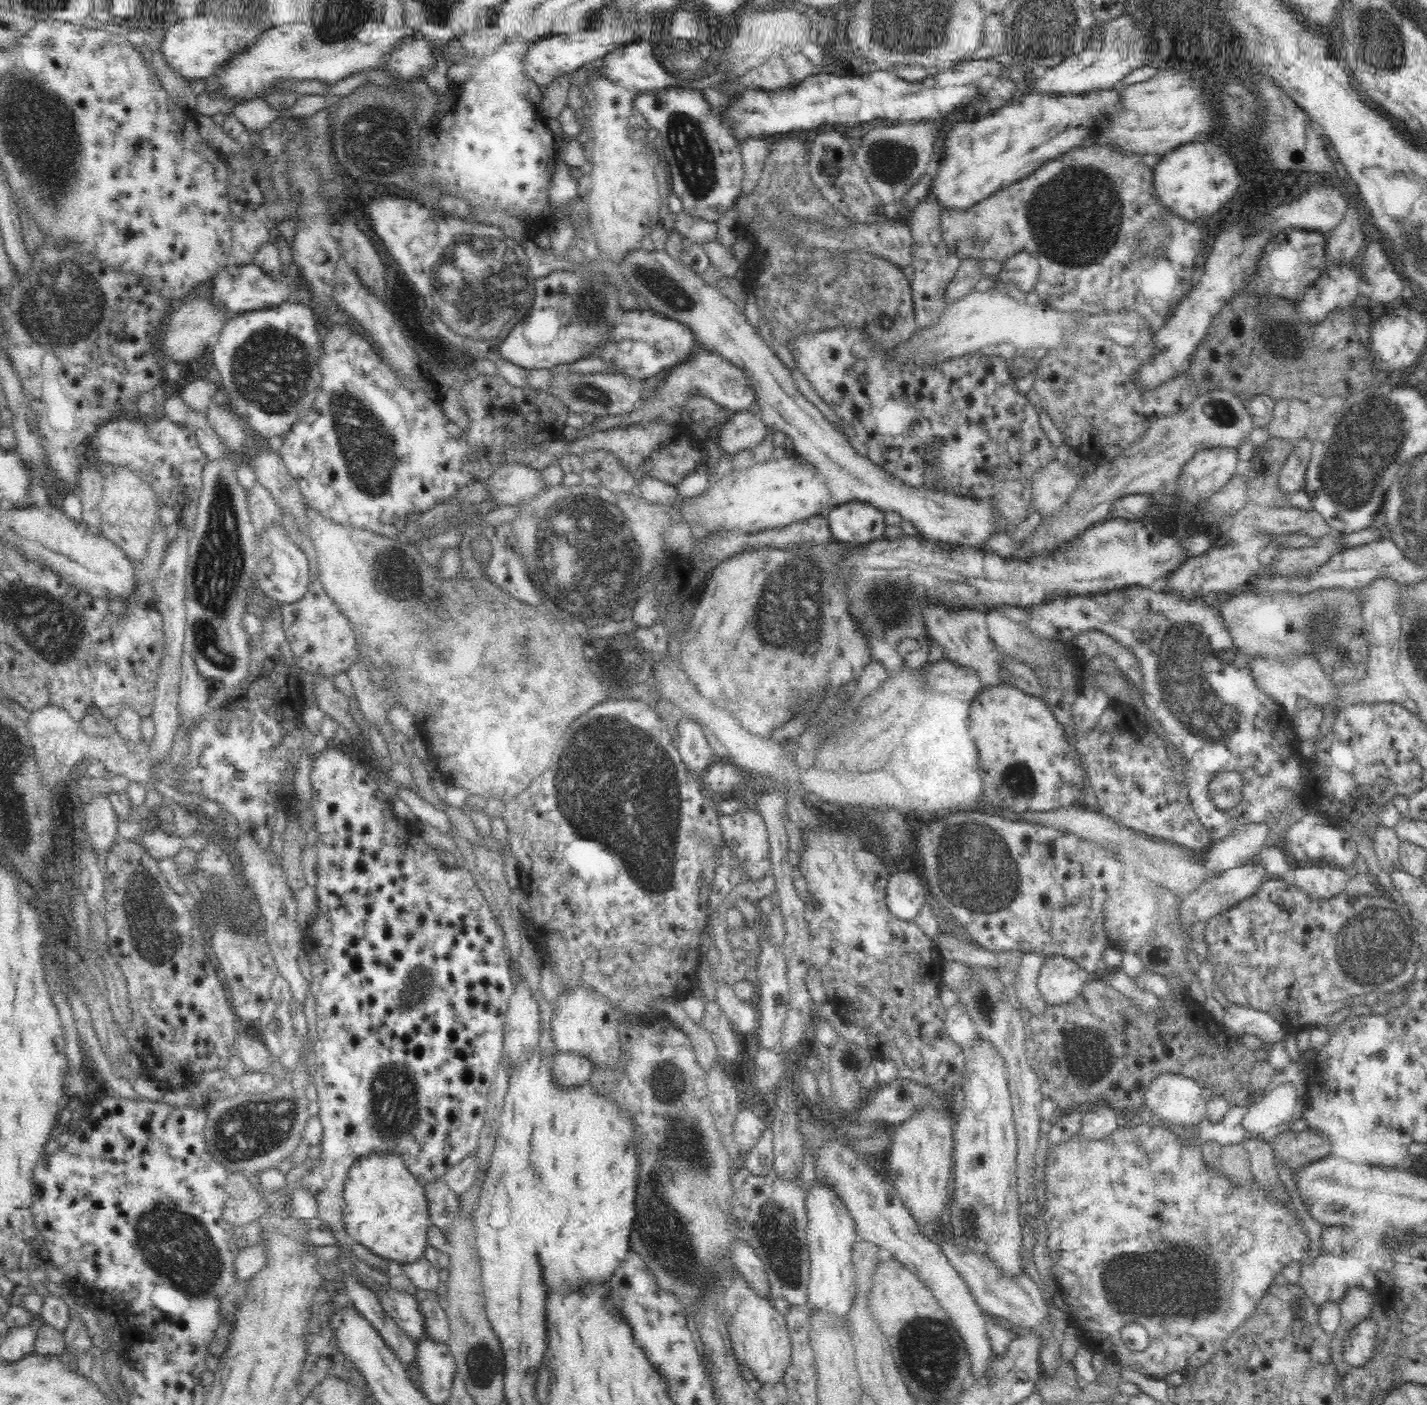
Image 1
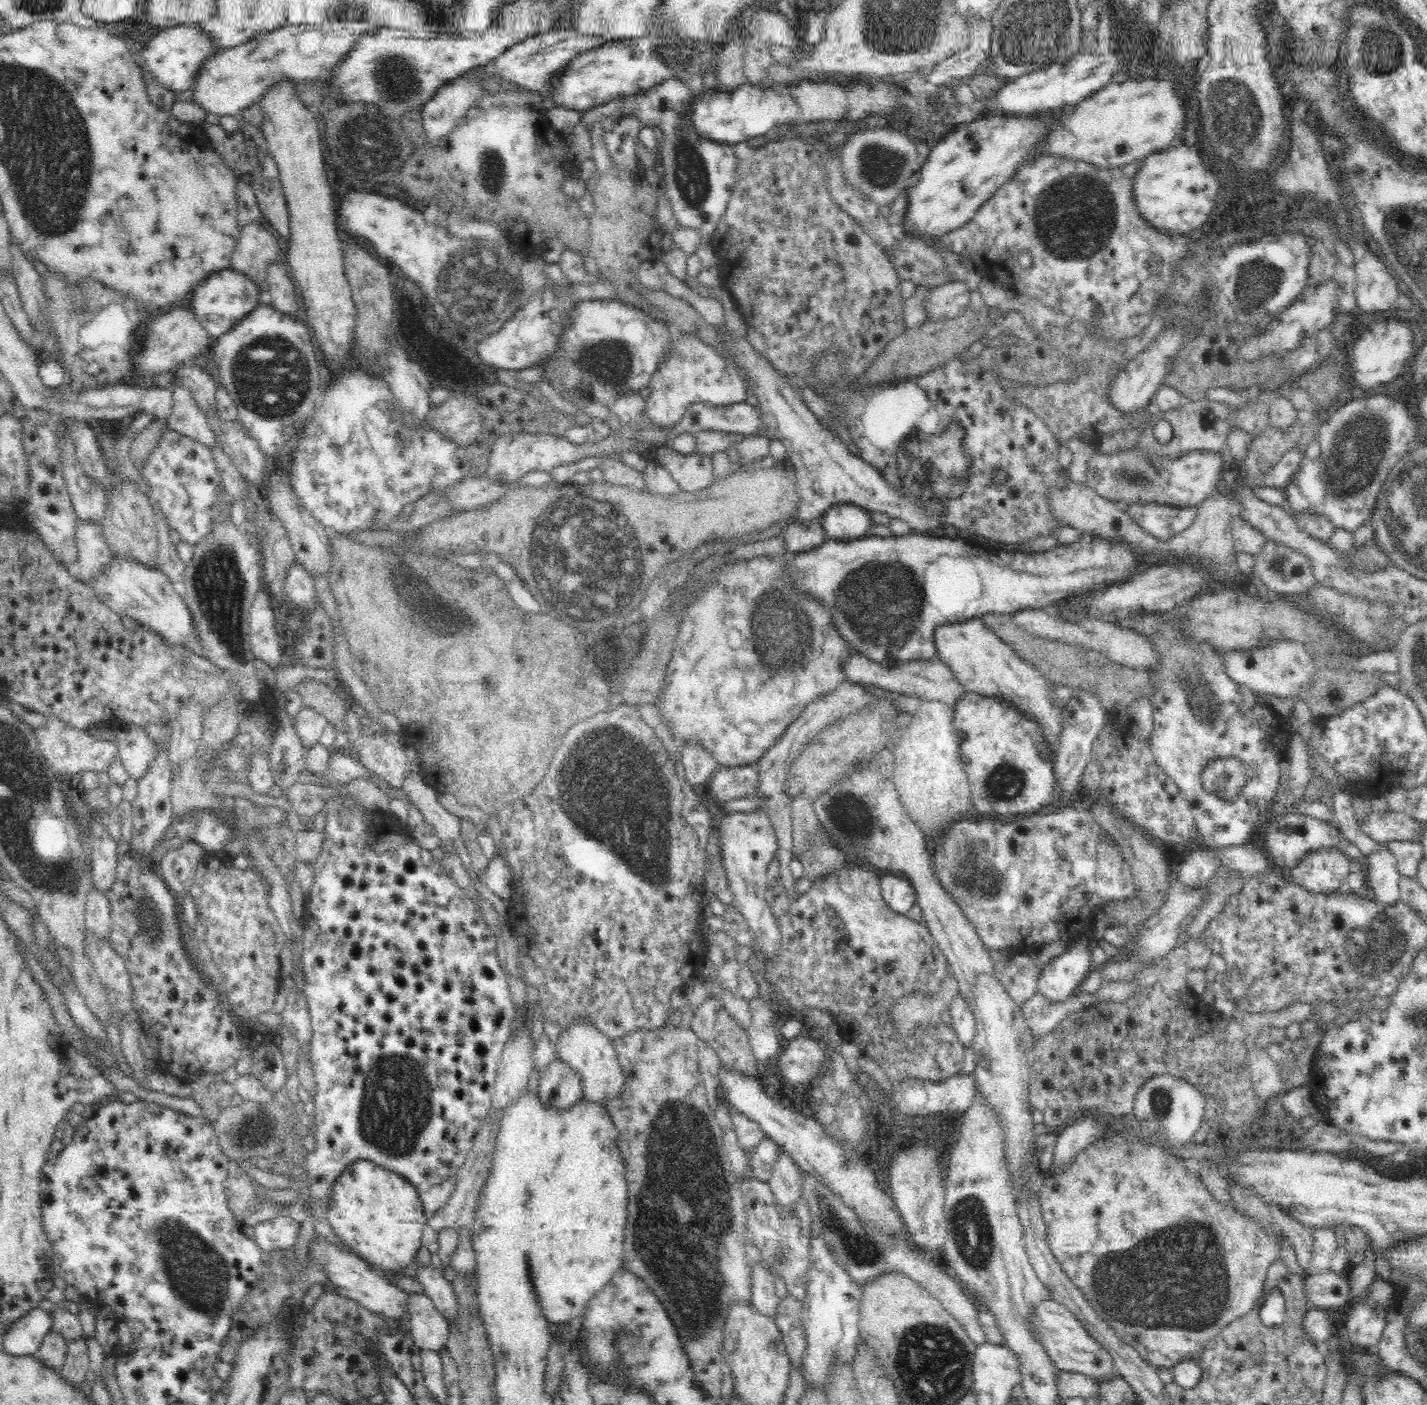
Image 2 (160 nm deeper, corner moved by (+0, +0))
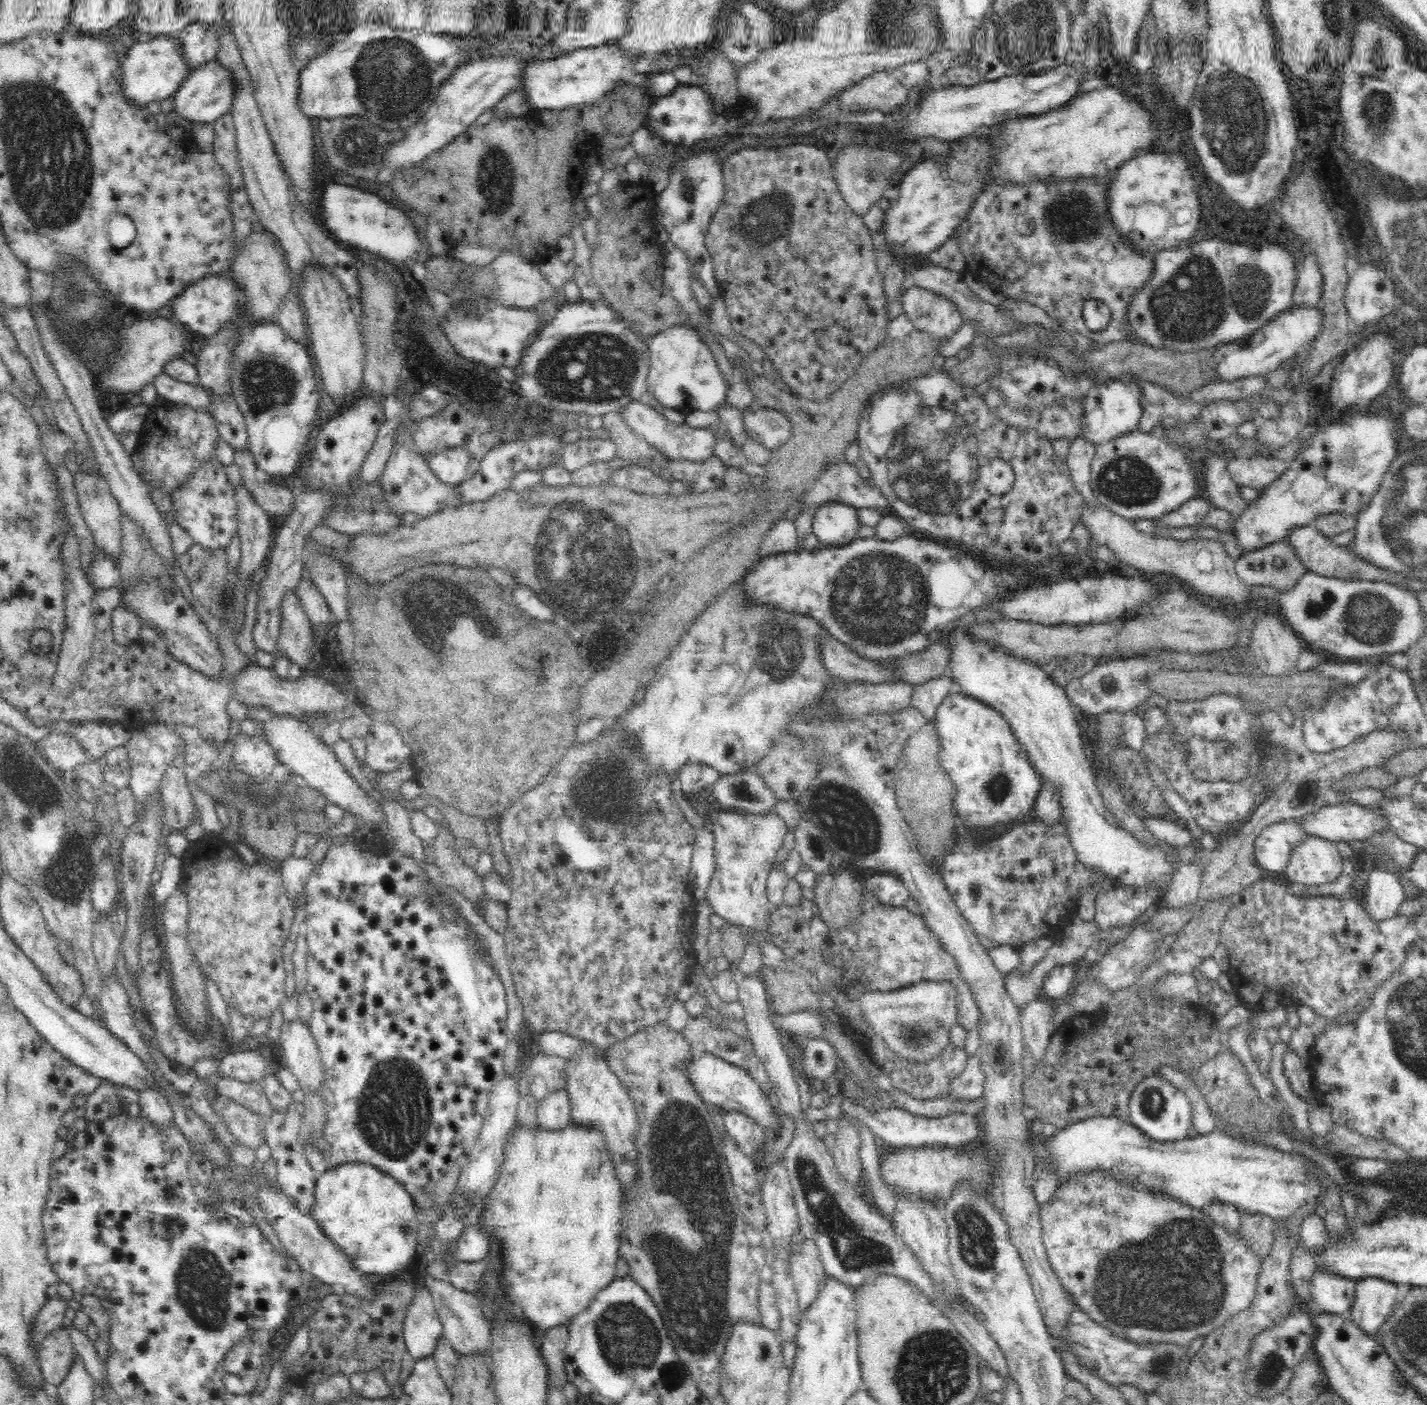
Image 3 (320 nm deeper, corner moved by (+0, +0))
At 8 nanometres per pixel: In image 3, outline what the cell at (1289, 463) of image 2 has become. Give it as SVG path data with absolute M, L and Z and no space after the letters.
M1275 454L1254 455L1249 459L1233 458L1229 461L1228 468L1237 484L1263 490L1286 472L1288 463Z

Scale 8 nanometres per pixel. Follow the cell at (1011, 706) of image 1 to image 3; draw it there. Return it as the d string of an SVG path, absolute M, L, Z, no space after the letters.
M955 688L937 708L935 718L939 719L940 737L944 743L943 765L948 766L947 771L952 774L952 780L960 790L958 807L962 827L990 827L999 822L1006 823L1022 815L1035 813L1043 785L1043 774L1036 770L1027 746L1020 742L1012 724L1000 711Z

